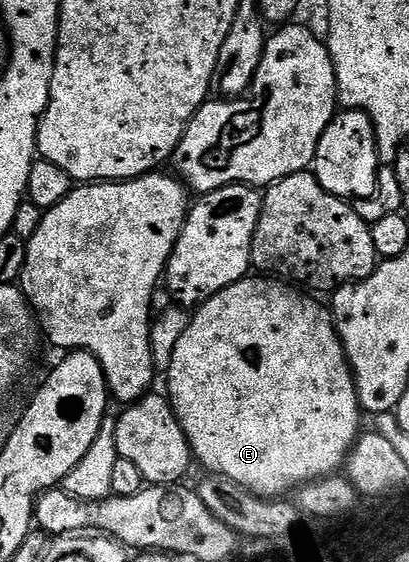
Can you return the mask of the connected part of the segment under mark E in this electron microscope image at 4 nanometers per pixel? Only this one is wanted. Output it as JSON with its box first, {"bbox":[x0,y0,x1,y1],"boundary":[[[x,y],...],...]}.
{"bbox":[165,275,361,499],"boundary":[[[248,275],[244,277],[243,280],[233,283],[229,287],[225,287],[220,293],[215,293],[208,301],[203,302],[202,305],[194,310],[193,316],[188,320],[187,326],[185,327],[185,335],[181,335],[181,339],[177,339],[177,348],[173,350],[173,359],[169,363],[169,367],[165,370],[165,377],[167,377],[167,389],[165,388],[165,393],[170,400],[172,411],[177,415],[177,423],[181,423],[181,431],[185,431],[194,460],[198,462],[198,464],[200,461],[200,463],[207,468],[206,472],[208,474],[216,477],[228,477],[233,483],[237,483],[243,489],[248,489],[251,493],[255,494],[255,496],[266,497],[268,499],[282,498],[284,495],[290,494],[292,491],[298,489],[305,481],[314,481],[317,477],[326,477],[334,474],[336,470],[338,470],[335,468],[337,468],[338,465],[340,468],[340,466],[344,464],[350,449],[355,445],[361,433],[361,428],[359,429],[361,410],[359,408],[359,400],[357,399],[357,391],[355,390],[355,377],[351,374],[351,364],[347,362],[343,344],[335,330],[335,322],[331,319],[328,306],[324,304],[324,302],[322,305],[321,302],[314,301],[311,297],[306,297],[306,295],[311,296],[306,292],[303,292],[303,294],[298,293],[298,291],[303,292],[296,288],[294,284],[284,283],[282,280],[272,279],[267,275]]]}

